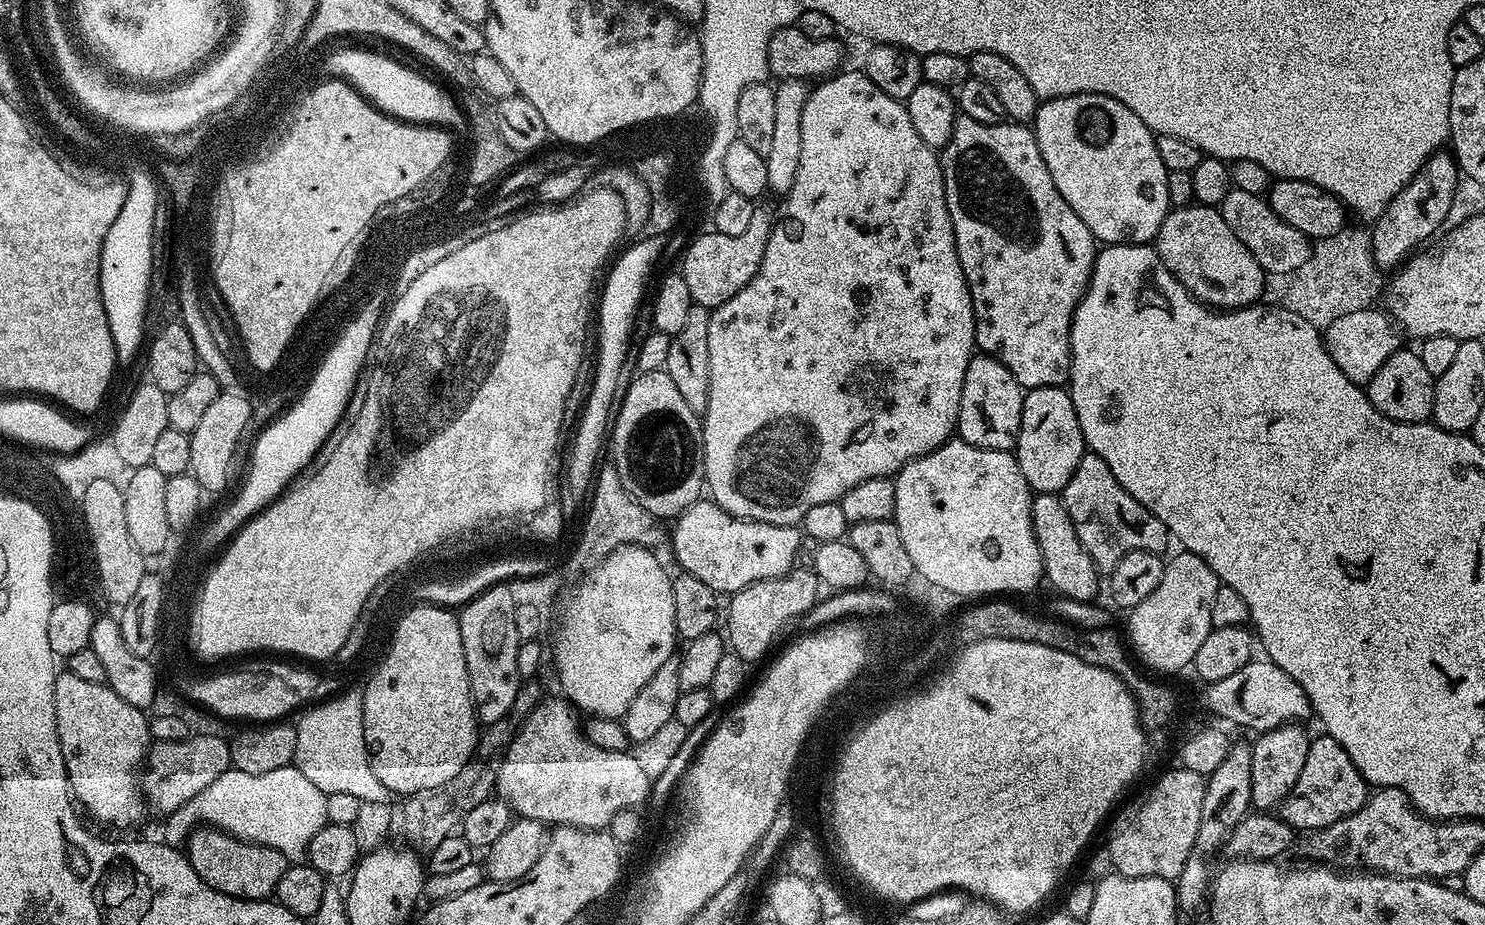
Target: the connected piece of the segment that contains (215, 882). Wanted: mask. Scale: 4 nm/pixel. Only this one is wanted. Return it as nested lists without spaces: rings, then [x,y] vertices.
[[[211,826],[192,829],[186,841],[186,855],[190,866],[194,866],[194,874],[198,874],[206,886],[214,886],[214,890],[222,894],[243,900],[269,899],[275,893],[278,882],[282,882],[282,874],[286,874],[290,867],[290,861],[278,850],[251,844]]]

